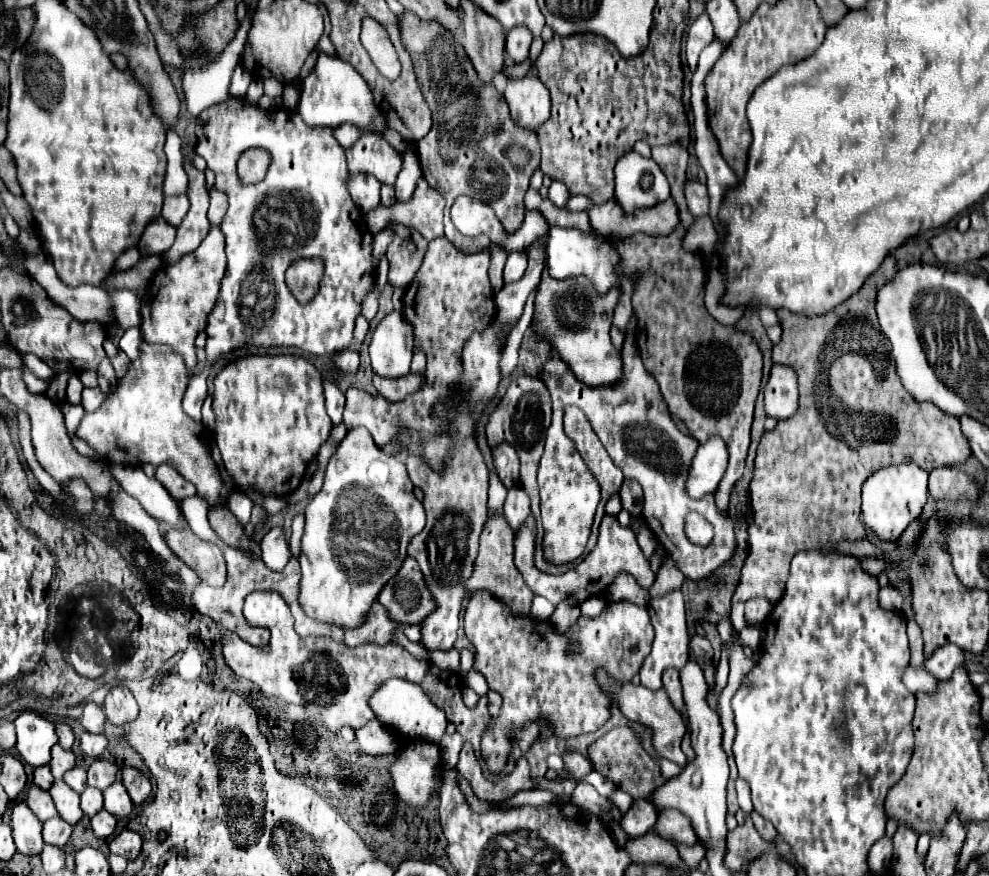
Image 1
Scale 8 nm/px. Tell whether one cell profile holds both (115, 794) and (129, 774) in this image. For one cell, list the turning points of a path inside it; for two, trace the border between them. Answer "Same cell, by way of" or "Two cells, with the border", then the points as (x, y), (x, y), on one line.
Two cells, with the border (119, 776), (122, 780), (122, 783), (126, 786), (127, 792), (130, 794), (131, 800), (135, 803), (136, 808)

